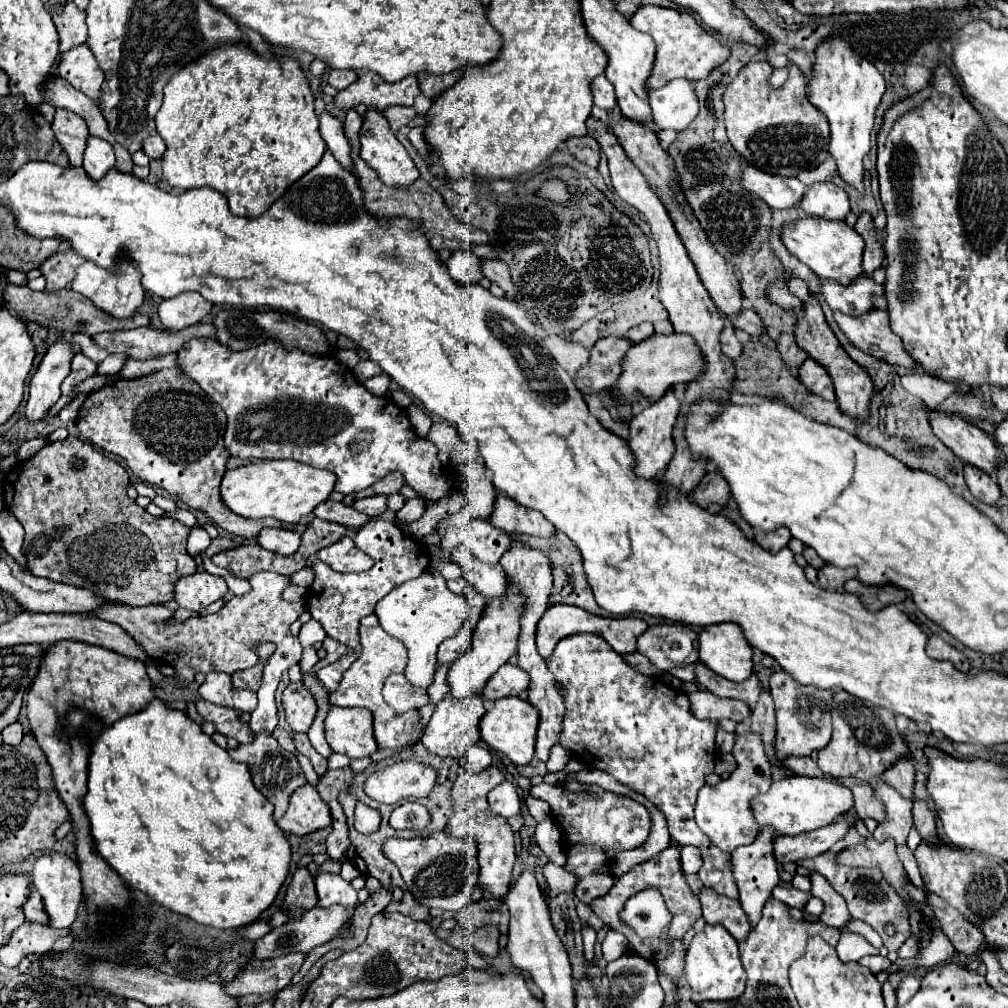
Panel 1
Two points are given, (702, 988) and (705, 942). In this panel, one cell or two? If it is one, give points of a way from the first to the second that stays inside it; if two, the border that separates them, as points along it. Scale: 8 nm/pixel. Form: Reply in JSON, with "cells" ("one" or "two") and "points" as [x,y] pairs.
{"cells":"one","points":[[702,954]]}

